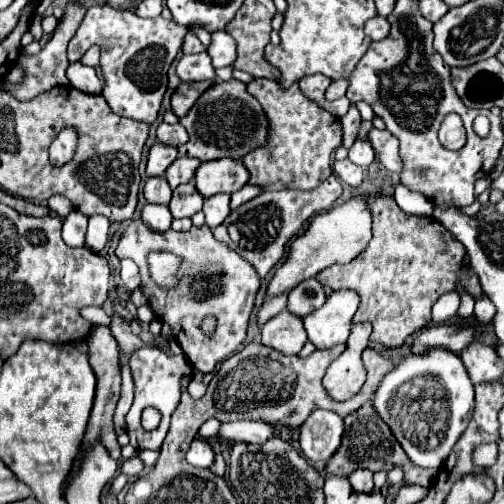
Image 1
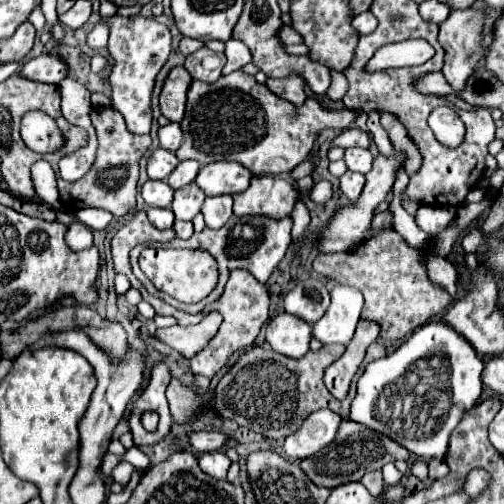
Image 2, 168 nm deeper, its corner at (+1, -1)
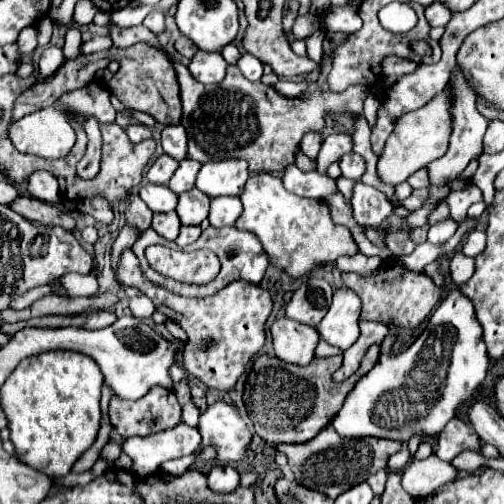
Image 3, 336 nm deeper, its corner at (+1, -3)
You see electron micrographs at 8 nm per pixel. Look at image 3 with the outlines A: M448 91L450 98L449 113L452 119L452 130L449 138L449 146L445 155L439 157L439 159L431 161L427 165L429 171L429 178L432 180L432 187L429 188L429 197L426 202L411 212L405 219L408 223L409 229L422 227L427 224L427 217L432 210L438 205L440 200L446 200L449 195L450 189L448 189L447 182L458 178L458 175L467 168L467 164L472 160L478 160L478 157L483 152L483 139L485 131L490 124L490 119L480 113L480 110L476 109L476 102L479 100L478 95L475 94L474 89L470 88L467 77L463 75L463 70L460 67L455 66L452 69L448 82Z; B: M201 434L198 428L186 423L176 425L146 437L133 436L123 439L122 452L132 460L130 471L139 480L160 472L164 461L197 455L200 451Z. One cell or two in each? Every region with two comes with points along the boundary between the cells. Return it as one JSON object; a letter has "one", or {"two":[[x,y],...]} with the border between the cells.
{"A":"one","B":"one"}

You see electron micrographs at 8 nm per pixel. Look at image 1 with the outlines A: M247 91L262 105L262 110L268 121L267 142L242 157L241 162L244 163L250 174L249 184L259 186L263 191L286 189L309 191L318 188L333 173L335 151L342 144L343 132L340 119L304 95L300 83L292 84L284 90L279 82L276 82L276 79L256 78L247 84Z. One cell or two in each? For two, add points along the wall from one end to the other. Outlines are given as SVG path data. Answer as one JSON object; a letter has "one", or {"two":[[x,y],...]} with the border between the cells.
{"A":"one"}

